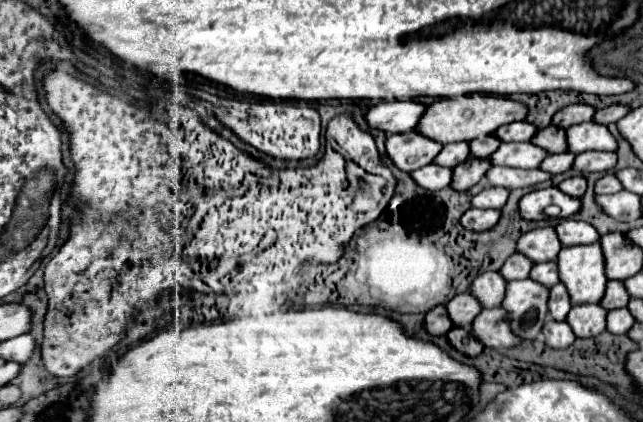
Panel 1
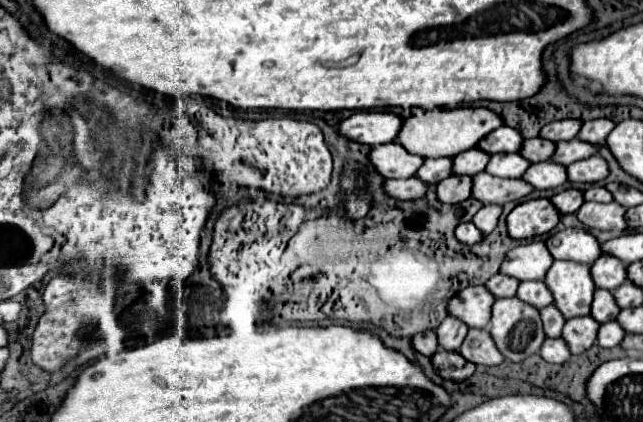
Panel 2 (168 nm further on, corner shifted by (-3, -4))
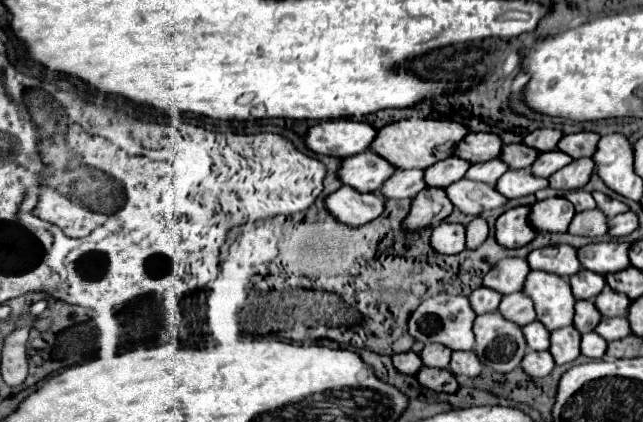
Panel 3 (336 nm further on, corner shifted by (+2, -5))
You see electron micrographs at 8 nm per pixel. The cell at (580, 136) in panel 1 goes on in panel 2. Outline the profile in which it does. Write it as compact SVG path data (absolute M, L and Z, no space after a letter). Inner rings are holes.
M571 139L571 141L561 141L557 143L557 149L553 153L553 159L555 163L567 167L575 161L581 161L581 159L587 159L589 155L595 155L599 147L593 147L591 143L581 143L579 139Z

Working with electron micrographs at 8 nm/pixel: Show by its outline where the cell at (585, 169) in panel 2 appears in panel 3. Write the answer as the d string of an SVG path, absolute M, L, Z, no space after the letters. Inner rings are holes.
M580 158L572 164L560 168L560 172L554 172L550 176L550 188L562 188L562 190L578 190L584 188L594 174L596 164L592 158Z

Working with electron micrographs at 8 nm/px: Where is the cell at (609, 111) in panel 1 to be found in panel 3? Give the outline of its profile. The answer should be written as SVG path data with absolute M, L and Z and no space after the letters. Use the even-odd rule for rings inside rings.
M596 132L568 134L558 142L558 150L566 152L574 160L578 160L578 158L584 158L584 156L594 156L598 140L600 140L600 134L596 134Z

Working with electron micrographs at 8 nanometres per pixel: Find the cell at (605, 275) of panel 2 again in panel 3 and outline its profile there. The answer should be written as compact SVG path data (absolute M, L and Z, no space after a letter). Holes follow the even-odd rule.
M586 270L576 272L570 278L570 282L572 282L572 294L578 300L594 300L604 288L604 276L596 272L586 272Z

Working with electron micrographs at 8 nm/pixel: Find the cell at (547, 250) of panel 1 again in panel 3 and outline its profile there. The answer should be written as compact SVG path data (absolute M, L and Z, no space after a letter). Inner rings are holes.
M518 256L504 258L484 276L482 284L492 290L498 290L500 294L512 294L522 290L528 272L530 268L526 258L518 258Z

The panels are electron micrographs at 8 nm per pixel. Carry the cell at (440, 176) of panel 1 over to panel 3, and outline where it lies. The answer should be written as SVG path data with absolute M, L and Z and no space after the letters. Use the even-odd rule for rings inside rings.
M342 186L326 198L326 208L340 222L350 226L362 226L384 212L386 198L380 192L356 192L354 188Z

